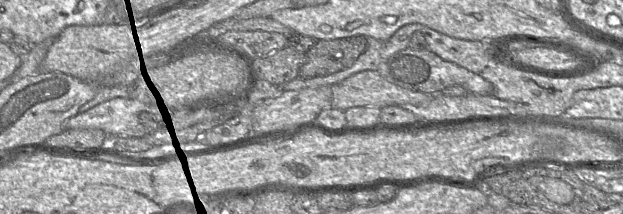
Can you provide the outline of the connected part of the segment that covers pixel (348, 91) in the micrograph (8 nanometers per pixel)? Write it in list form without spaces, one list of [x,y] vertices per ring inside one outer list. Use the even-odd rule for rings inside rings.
[[[376,70],[361,71],[331,87],[330,107],[343,111],[357,106],[428,105],[436,95],[397,86]]]

